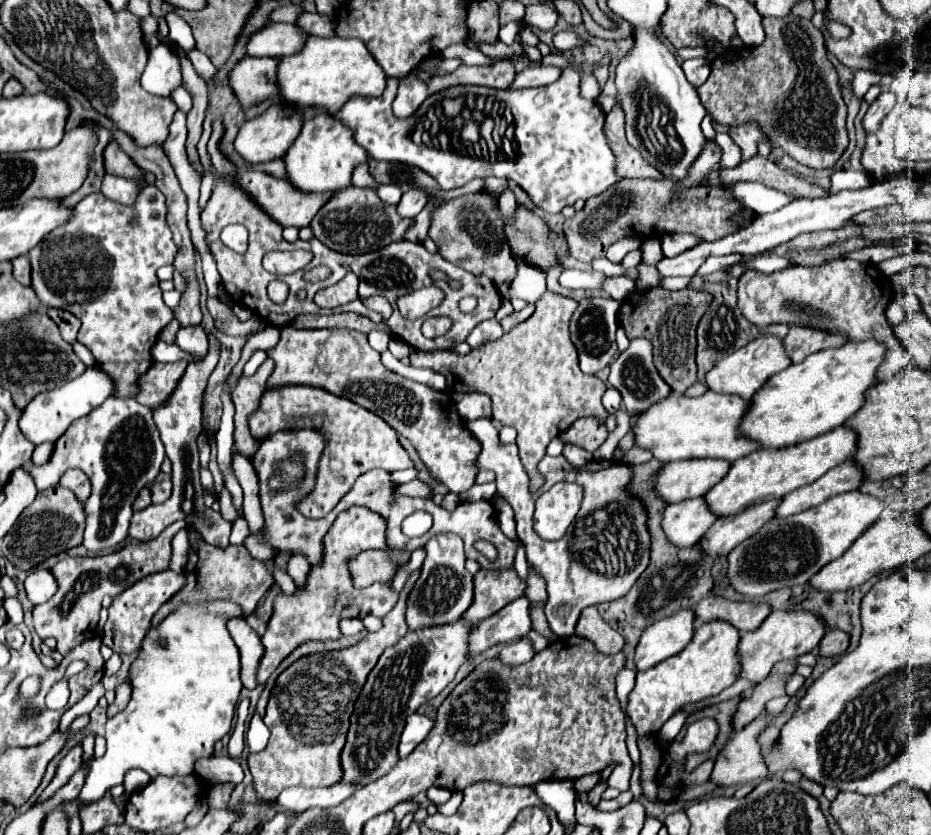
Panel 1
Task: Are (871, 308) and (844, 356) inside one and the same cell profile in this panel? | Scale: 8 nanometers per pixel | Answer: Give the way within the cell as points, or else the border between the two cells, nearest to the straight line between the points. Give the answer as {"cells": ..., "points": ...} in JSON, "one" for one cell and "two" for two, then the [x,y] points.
{"cells":"two","points":[[847,339],[855,341],[872,339],[886,345],[887,352],[882,365],[879,367],[877,381]]}

